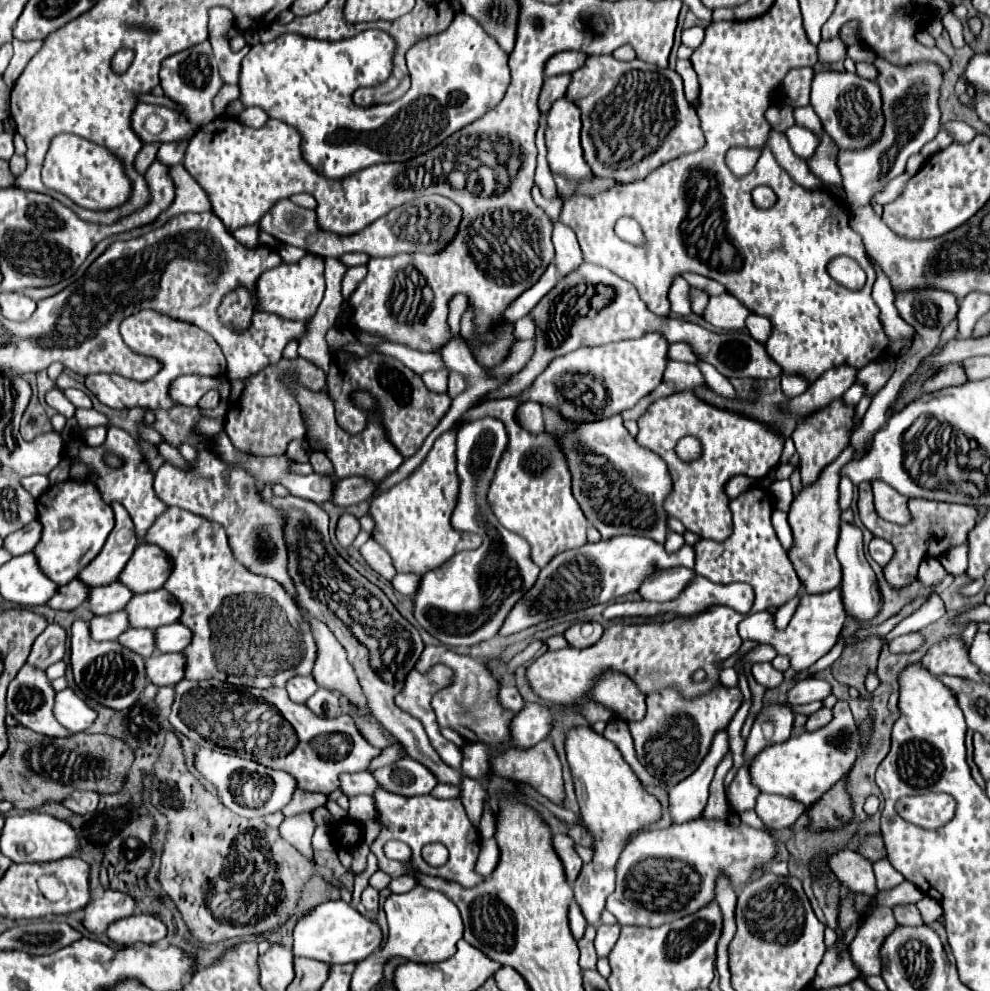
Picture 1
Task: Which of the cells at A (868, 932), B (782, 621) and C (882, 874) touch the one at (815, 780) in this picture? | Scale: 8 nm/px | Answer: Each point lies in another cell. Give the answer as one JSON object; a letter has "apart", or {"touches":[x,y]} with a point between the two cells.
{"A":"apart","B":"apart","C":"apart"}

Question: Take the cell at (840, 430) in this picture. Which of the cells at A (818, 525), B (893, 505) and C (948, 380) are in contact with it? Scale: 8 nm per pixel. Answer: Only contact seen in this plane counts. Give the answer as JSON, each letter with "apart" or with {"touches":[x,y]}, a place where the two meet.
{"A":{"touches":[827,466]},"B":"apart","C":"apart"}

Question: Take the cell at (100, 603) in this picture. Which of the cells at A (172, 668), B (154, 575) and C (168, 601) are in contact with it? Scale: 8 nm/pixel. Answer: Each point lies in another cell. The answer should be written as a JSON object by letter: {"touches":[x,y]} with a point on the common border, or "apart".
{"A":"apart","B":{"touches":[127,586]},"C":{"touches":[129,601]}}

